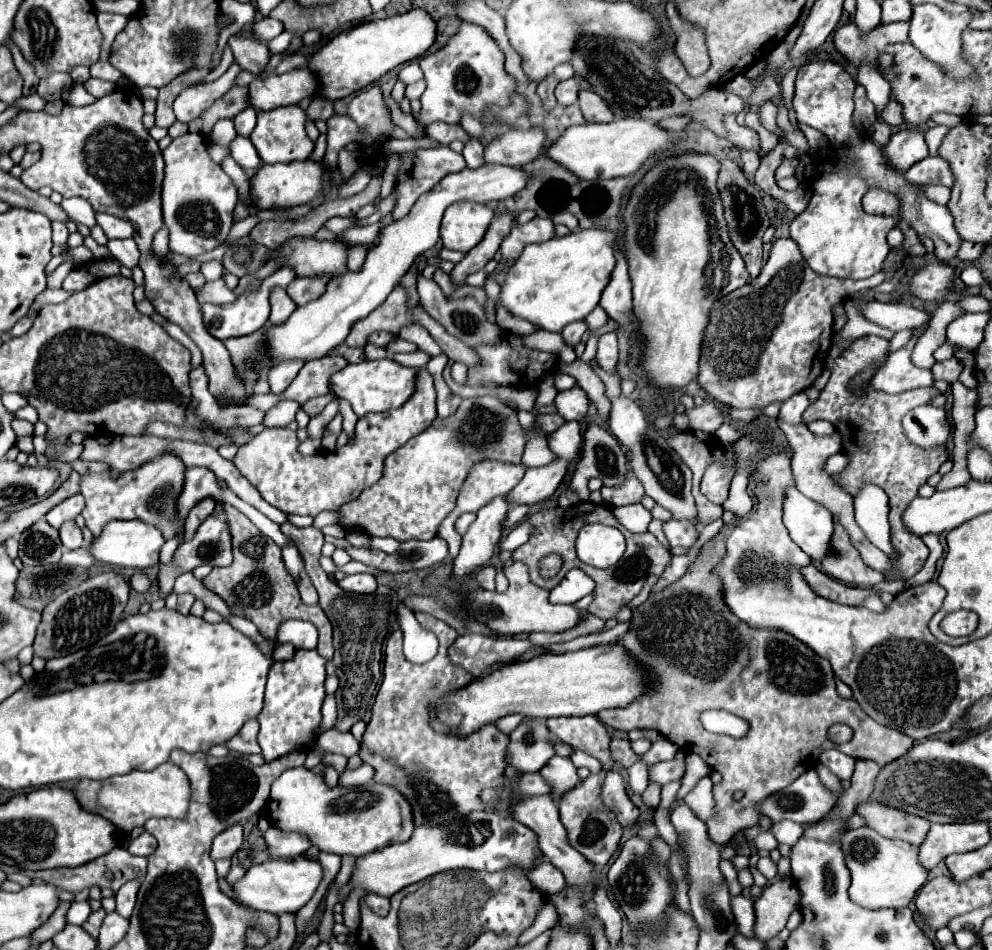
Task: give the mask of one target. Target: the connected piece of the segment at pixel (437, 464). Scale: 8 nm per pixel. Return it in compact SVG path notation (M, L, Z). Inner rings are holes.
M484 396L462 400L452 416L436 418L432 426L392 452L386 458L384 476L338 510L340 522L346 530L360 530L368 536L392 536L402 542L430 540L436 536L442 520L454 510L470 468L482 460L520 464L526 442L526 432L516 418L516 410L498 398ZM482 422L490 428L490 440L476 444L478 424Z

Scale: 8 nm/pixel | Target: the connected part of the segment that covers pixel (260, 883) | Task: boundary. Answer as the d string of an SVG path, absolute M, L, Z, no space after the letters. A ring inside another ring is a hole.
M296 858L296 860L270 860L264 864L252 864L244 878L234 886L236 890L236 900L240 904L246 904L254 910L260 912L270 912L270 914L296 914L308 900L314 896L318 884L322 882L324 870L318 860L306 860L306 858Z

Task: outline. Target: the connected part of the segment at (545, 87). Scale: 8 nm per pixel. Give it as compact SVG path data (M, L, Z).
M554 74L546 76L546 78L538 84L538 94L540 94L540 98L542 98L542 102L544 102L544 106L546 106L548 110L554 108L554 104L556 104L556 98L554 98L554 88L556 88L556 84L558 84L558 80L556 80Z

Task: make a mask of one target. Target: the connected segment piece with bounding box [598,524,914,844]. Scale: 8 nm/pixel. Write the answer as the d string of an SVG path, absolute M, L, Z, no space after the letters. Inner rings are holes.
M734 524L724 526L720 534L716 536L716 546L712 552L698 554L694 564L688 568L688 572L674 584L670 584L666 590L650 596L640 608L632 612L632 628L620 638L618 642L628 648L628 652L650 668L654 674L658 690L650 696L642 696L640 700L632 702L628 708L614 708L604 710L598 714L598 718L620 732L630 732L634 728L654 728L664 738L668 738L672 744L686 752L698 754L710 768L722 774L722 780L714 784L714 800L716 800L716 816L708 820L708 836L716 844L728 844L730 838L746 828L752 828L760 820L760 804L770 794L790 786L802 772L816 766L818 756L822 752L816 750L830 750L840 748L844 754L852 758L866 758L874 760L878 766L886 766L904 754L908 754L914 748L914 740L910 736L904 736L902 732L896 732L892 728L886 728L866 716L862 708L856 704L856 700L844 700L836 692L836 678L828 664L828 660L816 656L810 650L808 660L808 648L800 644L796 638L788 636L786 632L772 632L772 630L756 630L744 624L740 618L736 618L728 606L722 600L720 582L712 574L712 568L720 562L720 556L726 552L726 534ZM704 710L726 710L734 716L740 716L748 722L748 732L742 738L722 736L722 734L710 734L700 724L700 714ZM834 724L846 724L852 728L854 736L846 744L834 744L828 740L828 728ZM742 792L744 796L740 800L734 800L734 794Z

